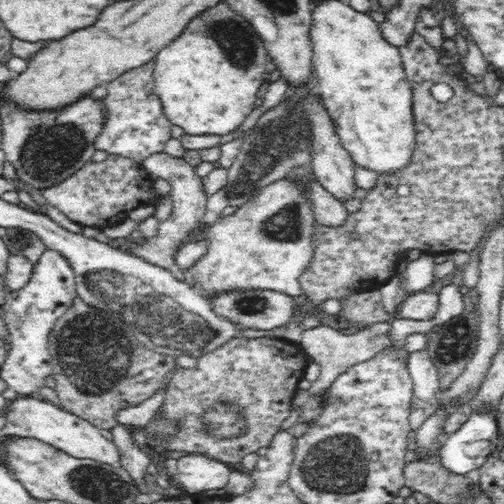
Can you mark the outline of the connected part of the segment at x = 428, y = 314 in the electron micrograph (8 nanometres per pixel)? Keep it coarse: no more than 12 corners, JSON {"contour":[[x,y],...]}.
{"contour":[[429,289],[409,294],[394,317],[434,318],[439,294]]}

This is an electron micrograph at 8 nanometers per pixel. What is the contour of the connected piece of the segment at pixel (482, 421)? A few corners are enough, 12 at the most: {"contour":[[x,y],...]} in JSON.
{"contour":[[474,411],[442,442],[440,463],[464,475],[497,450],[494,412]]}

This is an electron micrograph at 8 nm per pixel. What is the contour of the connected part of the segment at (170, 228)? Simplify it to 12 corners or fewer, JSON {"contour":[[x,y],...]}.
{"contour":[[164,152],[141,166],[172,187],[173,210],[158,233],[129,248],[185,281],[175,256],[205,216],[203,178]]}

